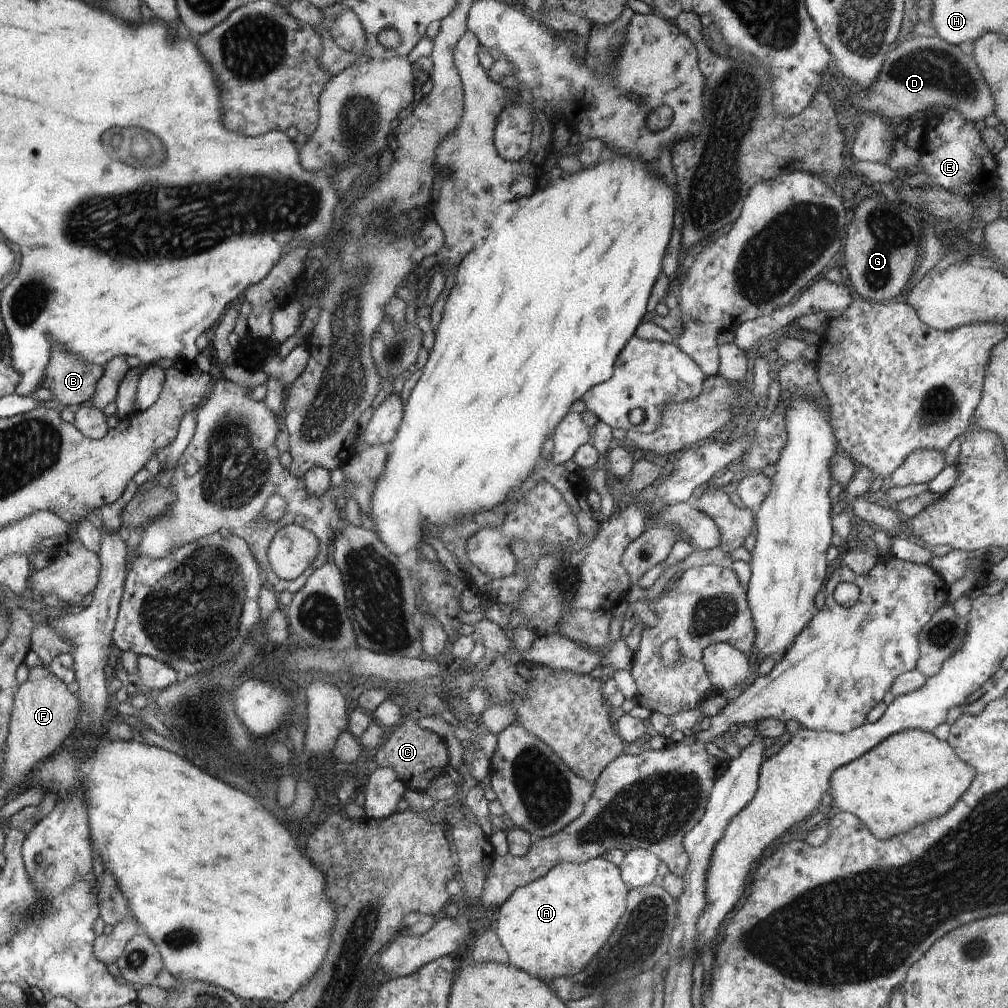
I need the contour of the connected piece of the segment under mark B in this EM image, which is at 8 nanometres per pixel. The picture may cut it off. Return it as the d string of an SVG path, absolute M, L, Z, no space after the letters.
M61 343L51 344L50 361L37 385L52 392L61 408L92 400L98 380L105 374L102 365L94 365L68 351Z

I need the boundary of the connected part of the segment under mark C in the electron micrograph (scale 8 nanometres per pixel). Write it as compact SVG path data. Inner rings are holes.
M403 721L387 733L384 743L377 749L378 767L391 767L407 789L425 792L433 779L443 776L449 764L449 750L444 739L438 734L420 728L416 721Z

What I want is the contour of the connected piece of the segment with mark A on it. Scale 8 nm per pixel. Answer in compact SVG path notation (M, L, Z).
M604 856L584 863L564 862L554 866L540 879L518 888L496 910L494 932L508 954L511 965L549 983L555 977L578 973L589 965L626 911L628 892L619 868Z

